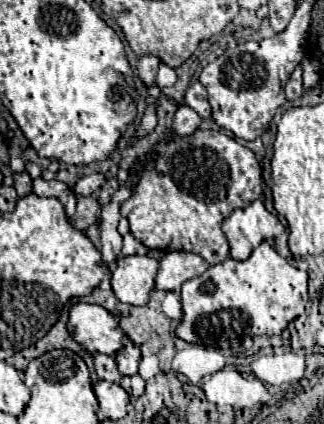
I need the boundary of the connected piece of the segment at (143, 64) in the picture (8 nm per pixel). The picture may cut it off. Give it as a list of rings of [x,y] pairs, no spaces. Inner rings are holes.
[[[143,56],[143,58],[139,58],[139,78],[147,84],[147,86],[151,86],[153,82],[155,82],[155,76],[157,76],[157,68],[159,68],[159,58],[157,56]]]

